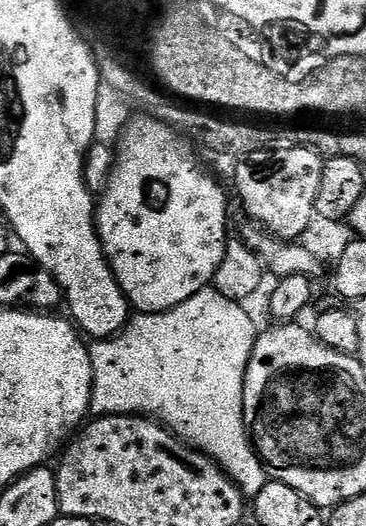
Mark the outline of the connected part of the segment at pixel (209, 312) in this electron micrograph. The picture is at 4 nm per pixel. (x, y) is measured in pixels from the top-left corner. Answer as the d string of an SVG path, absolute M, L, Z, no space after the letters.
M207 288L196 296L184 300L184 304L180 304L171 310L165 310L163 314L135 313L120 333L115 334L113 338L103 338L97 344L90 346L90 359L92 360L92 372L94 373L90 414L94 416L140 414L144 418L153 418L161 426L166 427L170 433L182 439L186 445L193 446L195 450L206 455L210 461L215 462L240 487L243 495L252 500L260 492L260 488L266 486L268 471L262 459L259 458L257 450L254 449L254 443L250 441L246 421L244 420L244 376L248 368L248 360L252 356L254 341L258 339L260 333L259 327L254 327L254 318L245 310L246 308L241 302L228 300L228 296L224 296L218 290Z

